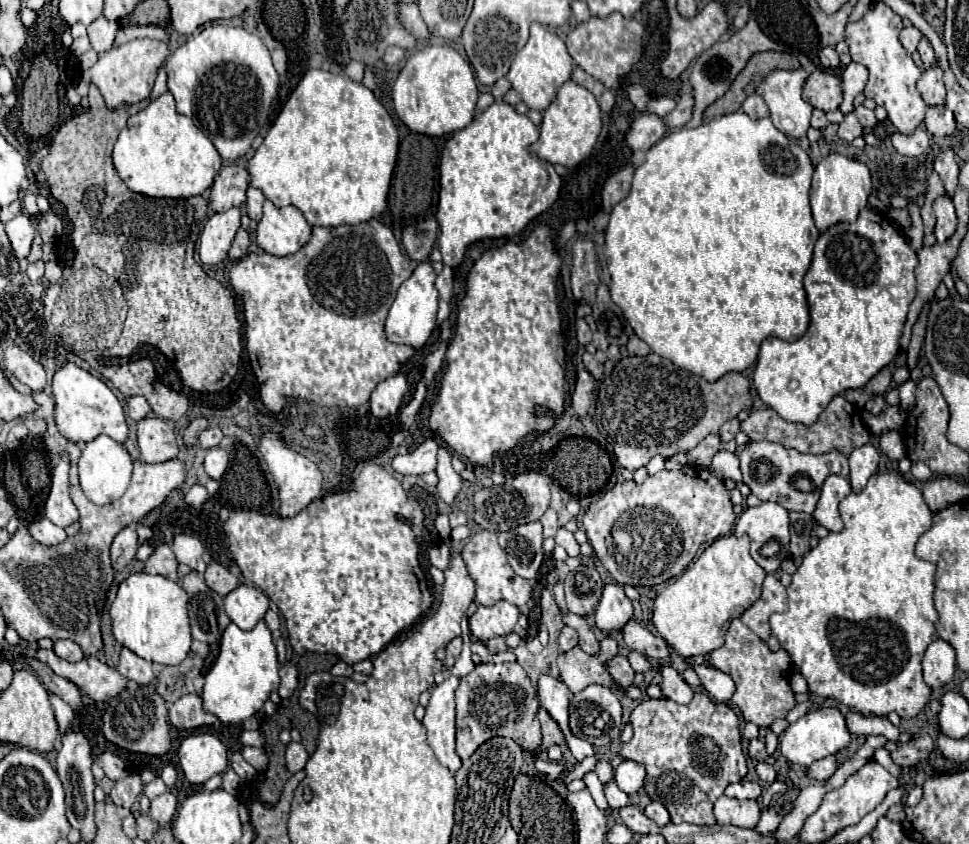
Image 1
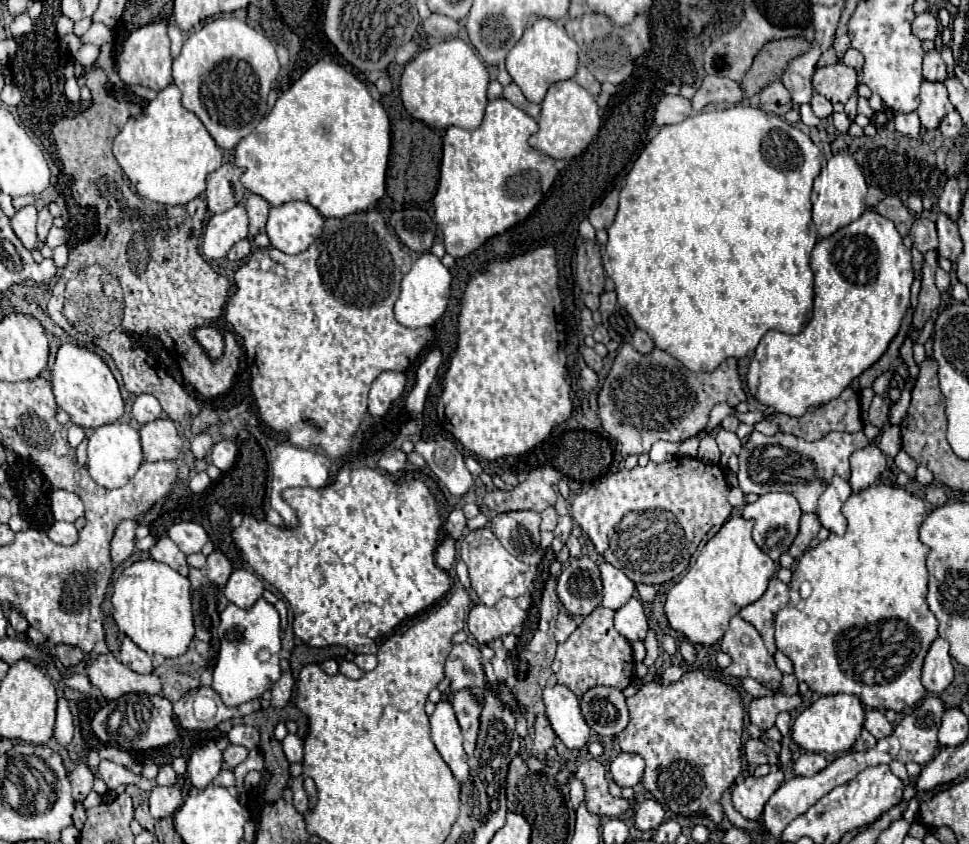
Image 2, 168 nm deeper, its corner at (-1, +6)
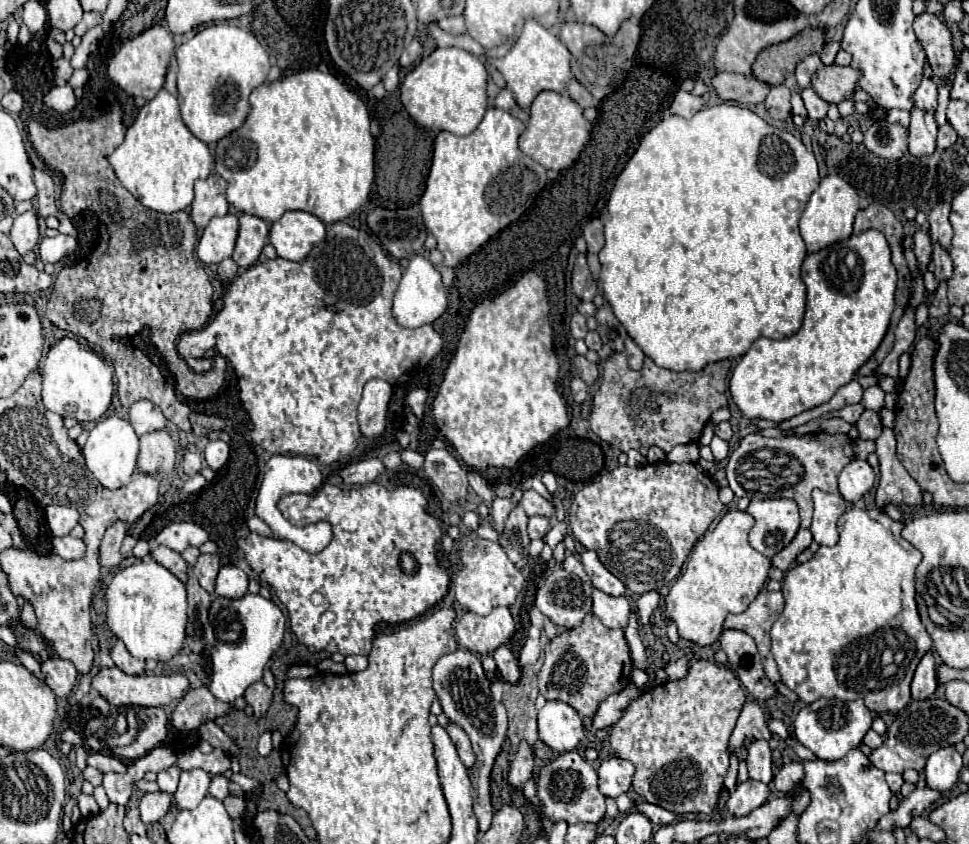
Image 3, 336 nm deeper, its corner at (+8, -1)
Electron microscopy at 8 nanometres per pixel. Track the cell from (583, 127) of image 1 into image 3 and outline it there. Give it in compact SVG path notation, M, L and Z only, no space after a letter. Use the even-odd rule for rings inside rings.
M540 92L532 102L530 120L520 136L520 150L546 170L568 168L590 140L592 124L582 116L582 108L566 92Z

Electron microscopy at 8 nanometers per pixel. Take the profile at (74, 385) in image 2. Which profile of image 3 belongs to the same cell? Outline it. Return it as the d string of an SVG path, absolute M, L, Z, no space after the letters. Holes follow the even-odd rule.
M62 338L56 342L42 366L42 400L46 410L60 414L62 418L74 418L80 424L98 422L112 402L112 370L94 350L84 348L78 340Z

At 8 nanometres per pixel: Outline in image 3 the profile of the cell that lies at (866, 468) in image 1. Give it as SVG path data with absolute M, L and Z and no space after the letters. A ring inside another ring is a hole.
M852 460L838 476L840 494L848 502L858 502L874 484L876 474L866 460Z

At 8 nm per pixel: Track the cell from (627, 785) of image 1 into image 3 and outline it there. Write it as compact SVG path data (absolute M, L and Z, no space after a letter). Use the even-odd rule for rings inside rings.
M608 758L598 768L600 792L604 796L616 798L616 796L624 794L630 788L632 776L634 776L634 764L630 760Z

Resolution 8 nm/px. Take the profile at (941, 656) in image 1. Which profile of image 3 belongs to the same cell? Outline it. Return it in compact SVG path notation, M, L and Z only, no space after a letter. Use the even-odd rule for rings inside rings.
M926 652L924 658L920 660L916 672L914 672L914 680L912 680L912 698L914 700L926 700L930 696L934 696L936 692L936 660L934 660L934 652Z

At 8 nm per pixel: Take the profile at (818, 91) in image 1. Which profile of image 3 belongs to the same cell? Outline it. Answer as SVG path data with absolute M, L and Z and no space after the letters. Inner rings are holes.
M830 64L818 70L810 82L810 88L828 104L840 104L842 100L850 100L856 88L860 74L850 66Z

